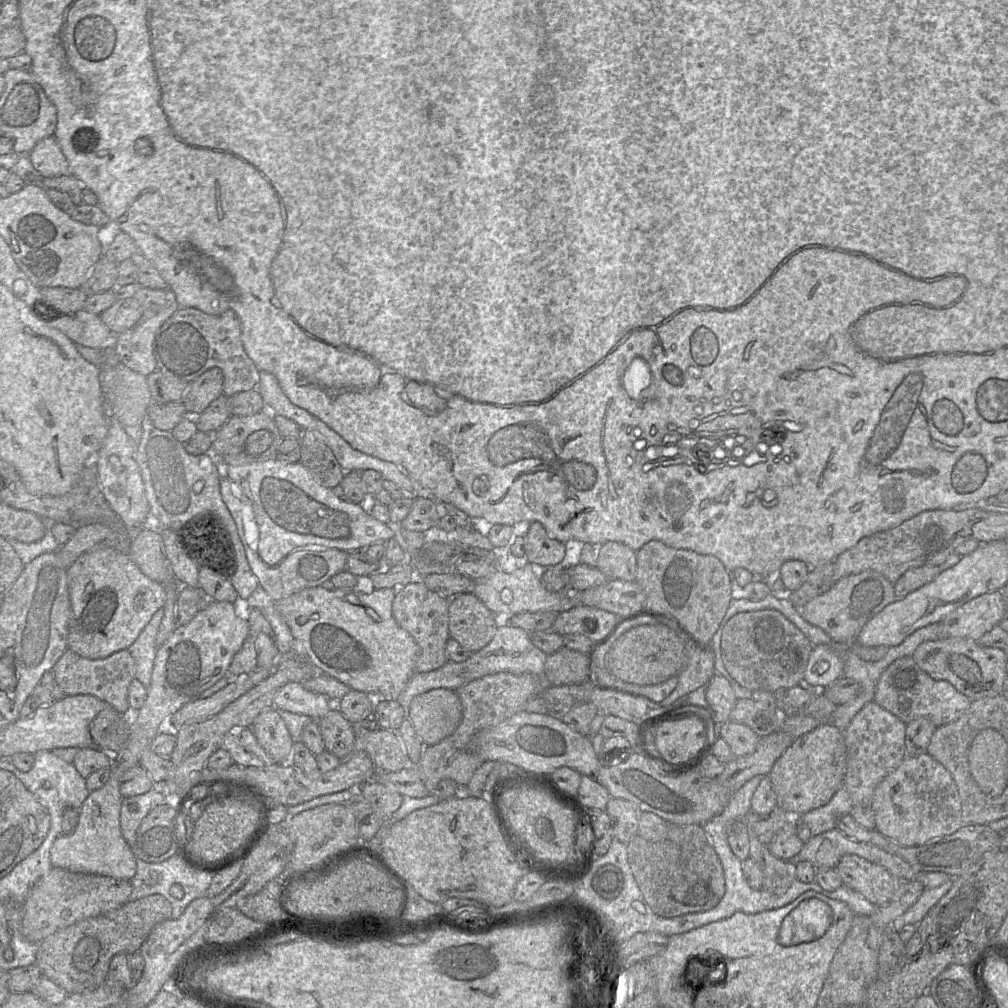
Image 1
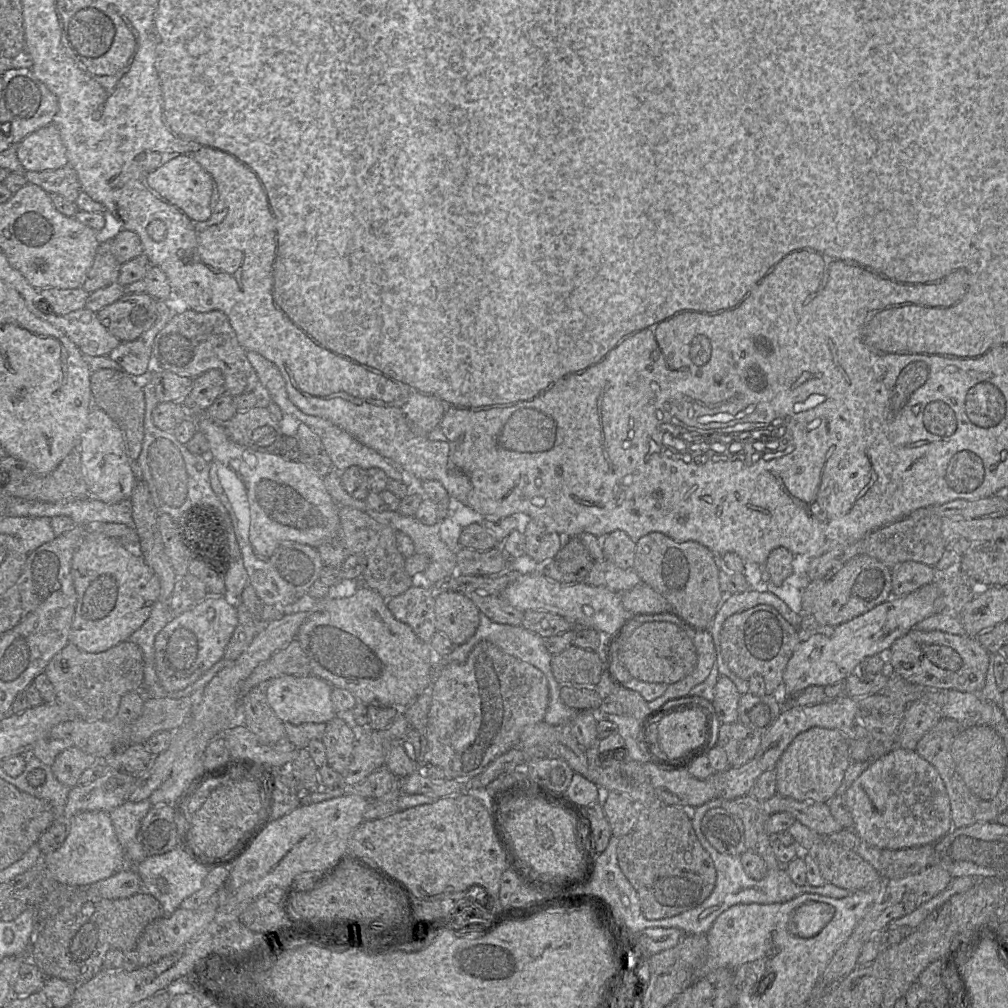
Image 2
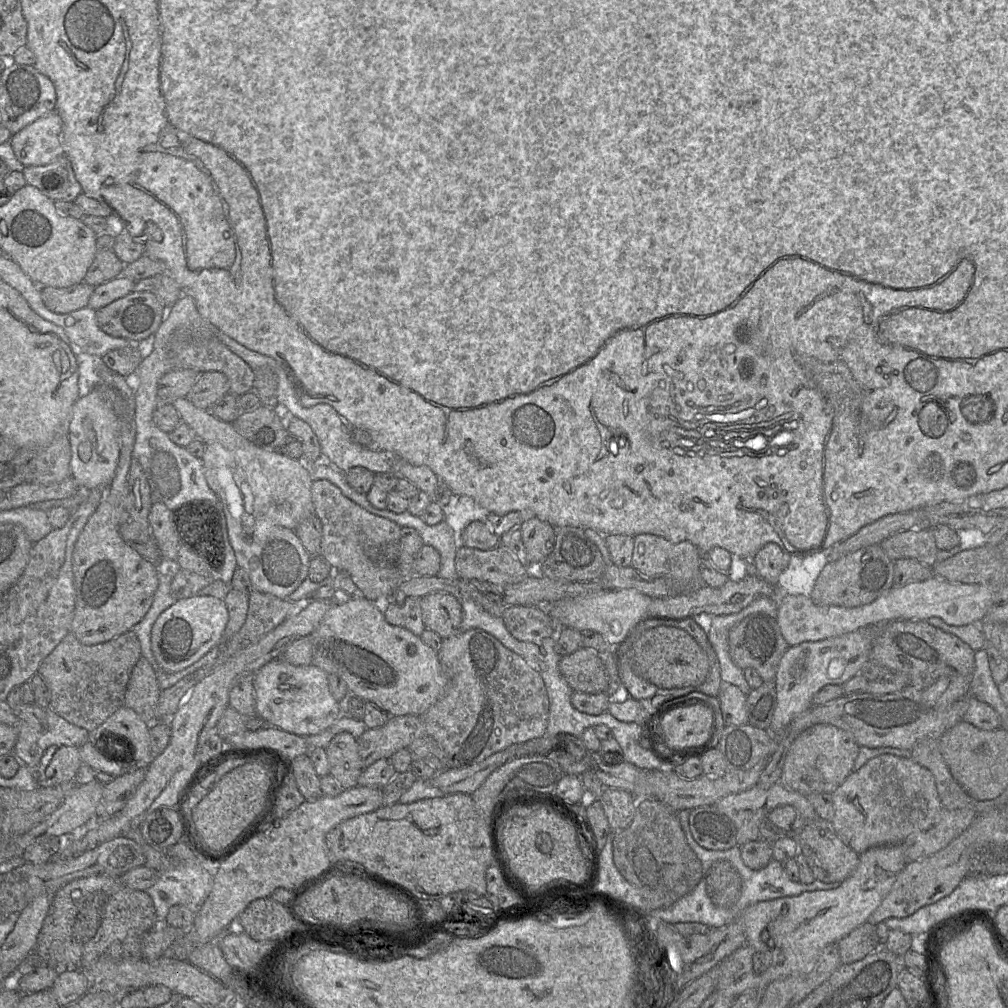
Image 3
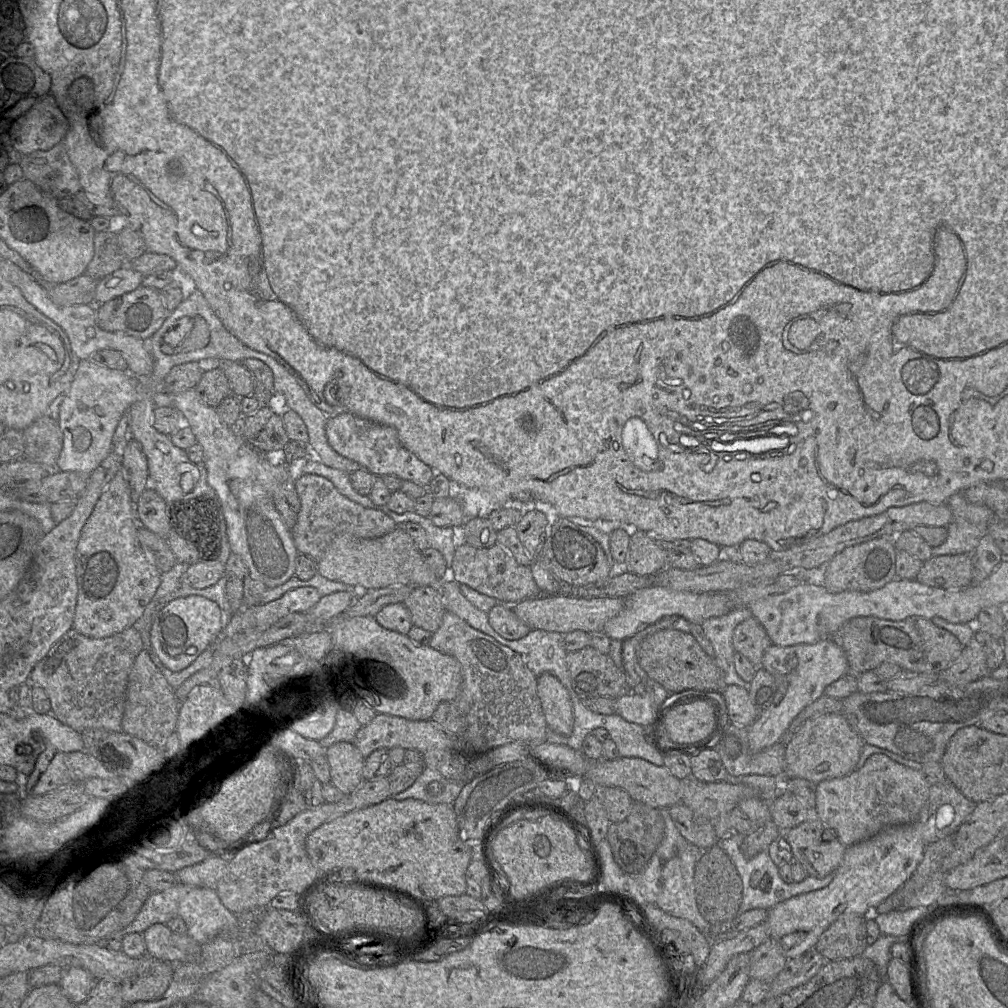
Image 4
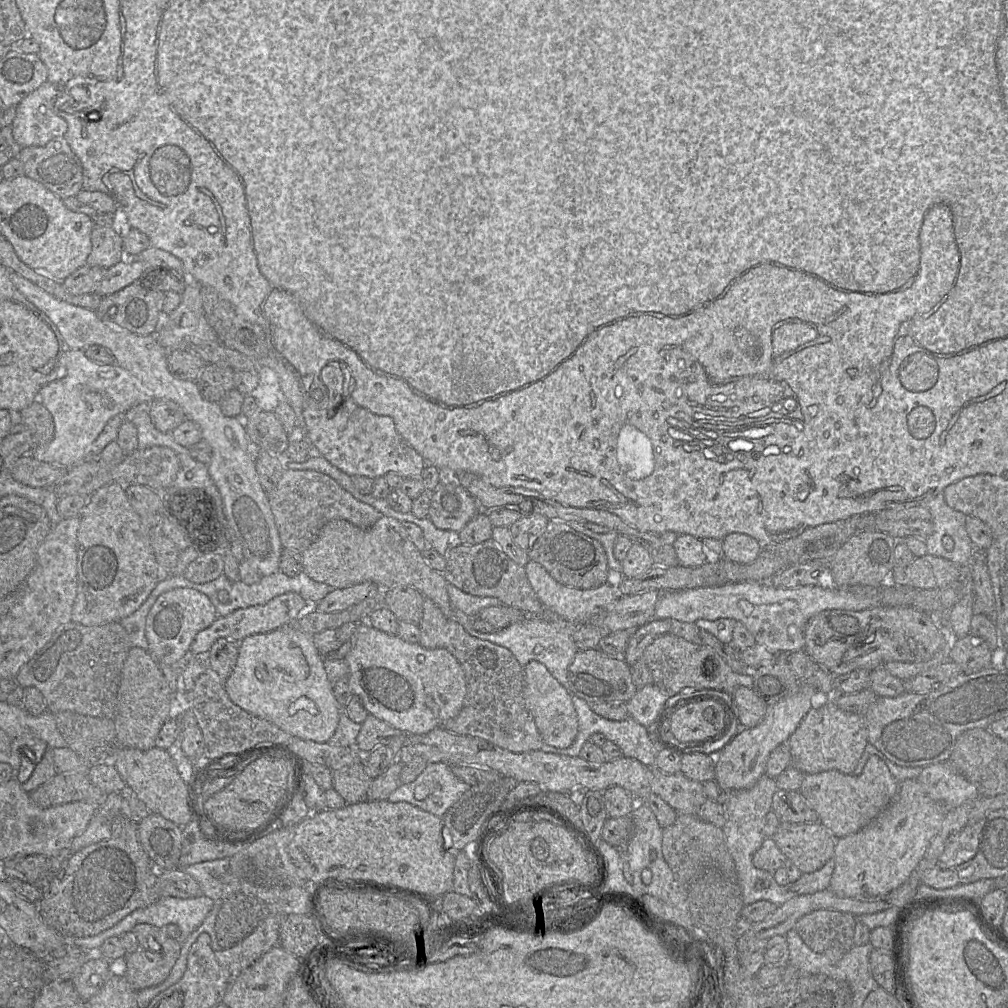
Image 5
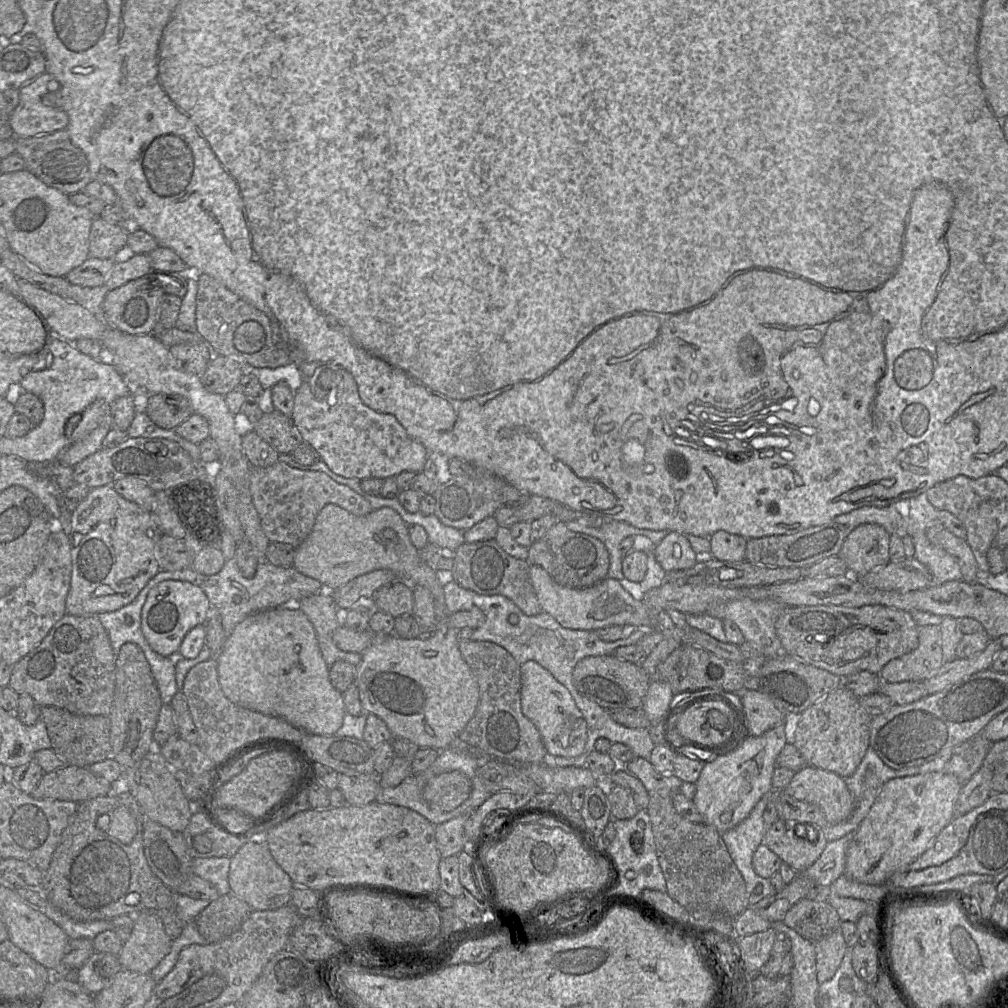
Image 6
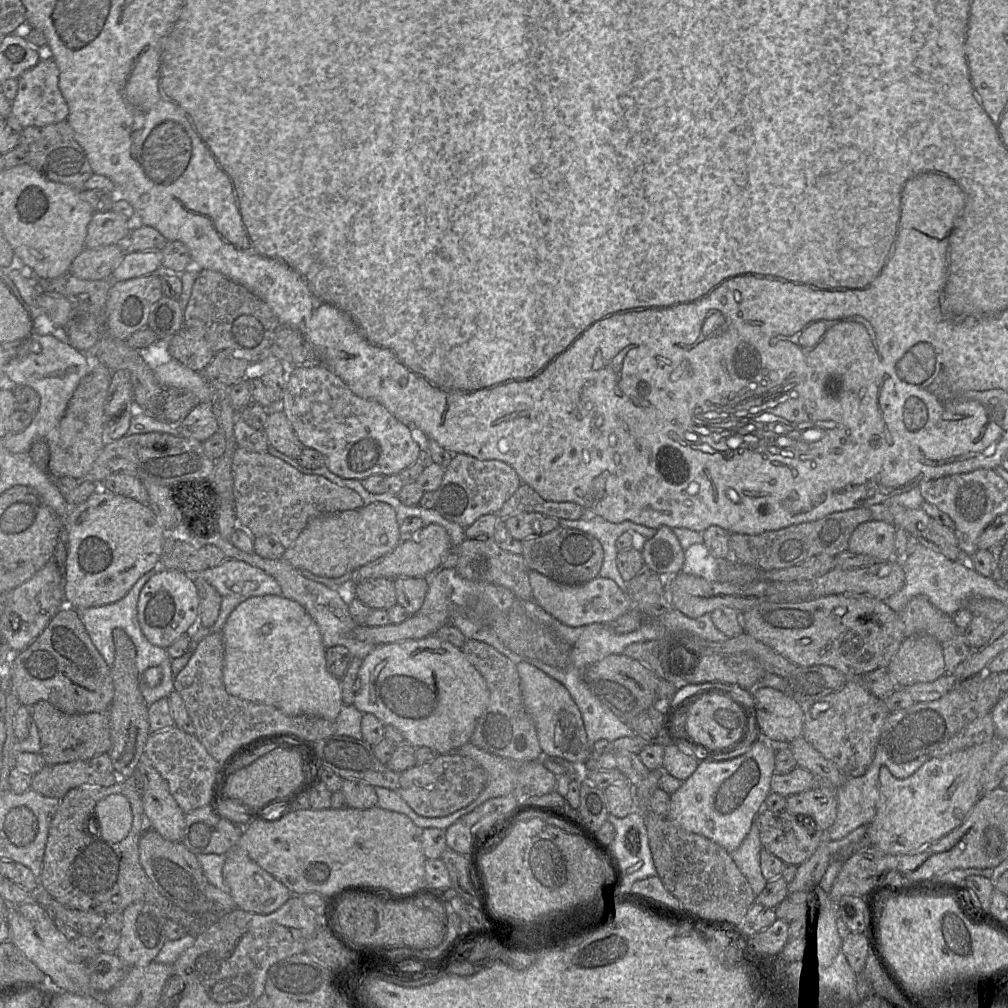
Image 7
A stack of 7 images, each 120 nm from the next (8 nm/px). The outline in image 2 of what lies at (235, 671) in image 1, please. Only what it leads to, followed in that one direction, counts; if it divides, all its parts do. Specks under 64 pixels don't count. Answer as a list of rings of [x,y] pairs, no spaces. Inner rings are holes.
[[[240,602],[236,604],[238,625],[225,649],[224,659],[234,661],[250,646],[257,632],[259,621]]]

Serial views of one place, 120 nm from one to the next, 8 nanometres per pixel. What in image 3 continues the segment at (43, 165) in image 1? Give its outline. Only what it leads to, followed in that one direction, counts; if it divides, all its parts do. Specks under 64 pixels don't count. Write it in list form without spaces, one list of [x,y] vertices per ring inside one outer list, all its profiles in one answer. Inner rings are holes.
[[[56,110],[38,118],[10,138],[16,158],[24,166],[41,166],[64,155],[63,121]]]

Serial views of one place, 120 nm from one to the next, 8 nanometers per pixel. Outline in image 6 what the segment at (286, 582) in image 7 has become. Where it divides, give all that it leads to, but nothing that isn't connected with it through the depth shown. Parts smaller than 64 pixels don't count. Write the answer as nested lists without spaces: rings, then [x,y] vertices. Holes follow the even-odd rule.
[[[322,587],[322,592],[302,598],[295,604],[311,621],[317,636],[320,651],[328,667],[342,660],[357,666],[361,653],[345,652],[333,641],[334,631],[342,624],[342,613],[332,593]]]

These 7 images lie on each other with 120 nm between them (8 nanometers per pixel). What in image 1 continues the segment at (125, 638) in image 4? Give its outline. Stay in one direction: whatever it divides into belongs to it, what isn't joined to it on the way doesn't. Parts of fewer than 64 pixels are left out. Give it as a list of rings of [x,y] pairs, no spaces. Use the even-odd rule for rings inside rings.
[[[68,648],[51,671],[65,695],[92,695],[120,713],[130,713],[128,688],[136,678],[136,665],[128,649],[115,652],[106,658],[88,659]]]

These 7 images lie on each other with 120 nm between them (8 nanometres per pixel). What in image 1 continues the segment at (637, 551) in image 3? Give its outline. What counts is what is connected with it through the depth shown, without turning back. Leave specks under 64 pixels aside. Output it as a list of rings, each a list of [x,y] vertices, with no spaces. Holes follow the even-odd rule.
[[[652,540],[636,552],[637,570],[635,581],[643,589],[646,602],[645,610],[649,613],[661,614],[675,619],[679,626],[687,632],[700,646],[710,647],[713,636],[717,632],[730,602],[739,592],[735,588],[732,573],[722,562],[712,555],[698,554],[692,550],[675,549],[660,541]]]

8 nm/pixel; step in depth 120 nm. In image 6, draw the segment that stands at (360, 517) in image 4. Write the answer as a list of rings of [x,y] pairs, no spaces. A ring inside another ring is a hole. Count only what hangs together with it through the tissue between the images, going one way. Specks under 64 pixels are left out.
[[[284,462],[268,467],[251,467],[250,493],[252,502],[258,512],[261,527],[270,542],[281,542],[297,548],[311,532],[316,517],[327,504],[336,504],[355,515],[366,515],[373,509],[370,503],[346,485],[339,484],[328,475],[319,471],[306,471],[292,468]]]

